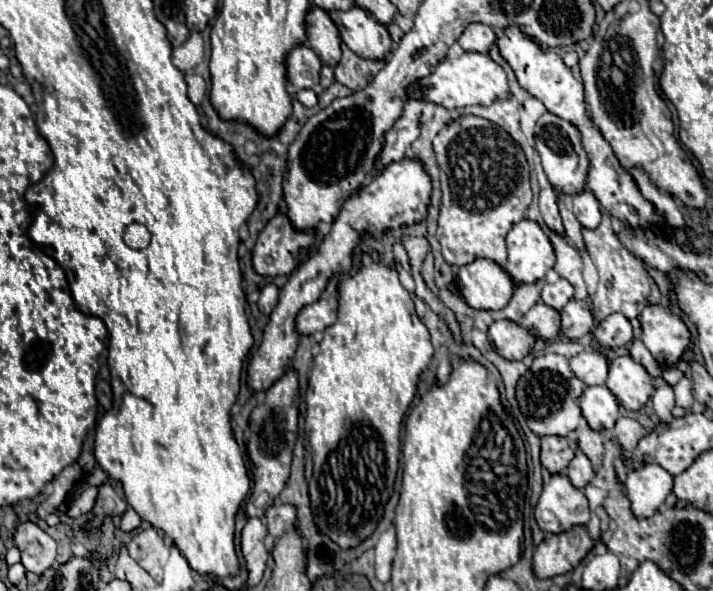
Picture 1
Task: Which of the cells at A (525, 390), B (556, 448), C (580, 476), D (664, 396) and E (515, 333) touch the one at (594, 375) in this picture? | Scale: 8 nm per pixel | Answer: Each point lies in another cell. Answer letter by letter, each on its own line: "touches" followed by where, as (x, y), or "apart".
A: touches (575, 374)
B: apart
C: apart
D: apart
E: apart

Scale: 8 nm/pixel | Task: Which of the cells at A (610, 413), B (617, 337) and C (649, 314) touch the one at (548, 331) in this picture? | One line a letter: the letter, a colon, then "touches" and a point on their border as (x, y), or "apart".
A: apart
B: apart
C: apart

